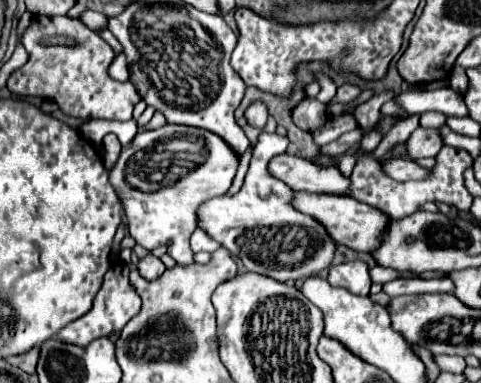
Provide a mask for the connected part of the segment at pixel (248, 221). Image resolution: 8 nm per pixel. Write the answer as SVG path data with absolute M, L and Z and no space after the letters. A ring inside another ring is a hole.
M262 131L258 143L254 145L250 169L246 173L242 189L228 197L216 197L204 203L198 209L200 223L210 237L214 237L222 247L226 247L234 257L238 257L248 271L268 275L276 281L296 281L318 275L322 269L328 269L334 261L336 245L326 229L310 215L294 209L290 199L294 199L294 189L286 187L280 179L274 179L268 171L272 157L284 153L288 139L278 133ZM268 187L268 193L262 197L262 191Z

